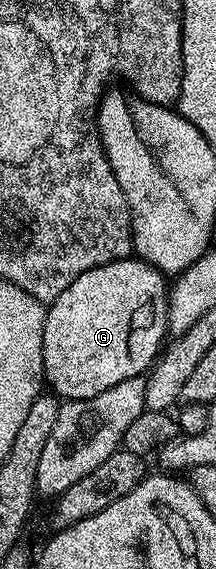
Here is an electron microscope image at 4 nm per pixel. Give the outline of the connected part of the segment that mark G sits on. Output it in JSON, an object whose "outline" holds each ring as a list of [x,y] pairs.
{"outline":[[[126,259],[124,261],[112,261],[103,267],[95,267],[91,271],[83,271],[59,299],[48,302],[45,310],[45,322],[43,323],[43,367],[45,368],[45,379],[50,389],[58,398],[67,401],[82,401],[83,399],[92,399],[107,387],[115,387],[115,383],[123,383],[123,379],[128,377],[142,376],[157,360],[162,352],[163,346],[167,341],[169,333],[169,289],[167,288],[166,274],[160,273],[153,265],[148,265],[140,259]]]}

